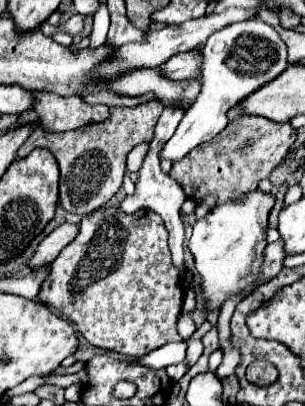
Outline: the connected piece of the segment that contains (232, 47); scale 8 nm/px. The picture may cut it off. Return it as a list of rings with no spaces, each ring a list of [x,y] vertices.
[[[247,19],[235,25],[227,25],[227,29],[219,29],[219,33],[213,33],[203,45],[201,91],[181,119],[175,135],[163,147],[161,159],[179,161],[193,147],[211,141],[229,123],[227,111],[243,101],[243,97],[255,93],[259,85],[267,85],[267,81],[273,81],[279,73],[283,73],[283,69],[287,69],[287,65],[287,45],[271,25],[259,19]]]

